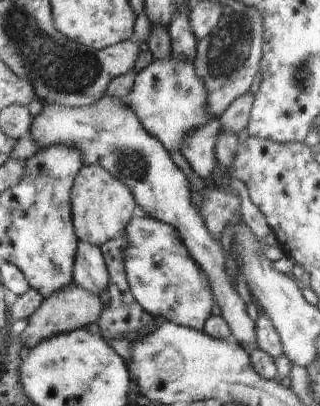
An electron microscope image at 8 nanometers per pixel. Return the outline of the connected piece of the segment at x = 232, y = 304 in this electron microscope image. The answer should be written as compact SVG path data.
M103 95L98 101L80 107L67 105L45 105L41 112L32 117L32 137L42 148L67 145L80 150L82 164L97 165L125 183L133 198L145 214L163 221L175 228L185 243L192 259L206 272L210 282L215 304L222 310L221 316L229 325L232 336L243 347L256 346L256 328L247 314L245 303L238 295L225 269L225 254L220 241L212 238L198 210L191 202L189 179L173 163L166 148L151 136L135 111L124 100Z

